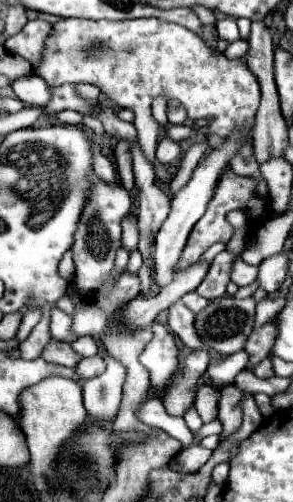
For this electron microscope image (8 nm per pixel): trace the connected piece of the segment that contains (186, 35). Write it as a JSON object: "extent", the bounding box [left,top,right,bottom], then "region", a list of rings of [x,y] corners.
{"extent":[31,18,259,164],"region":[[[65,18],[59,20],[53,26],[55,34],[47,40],[47,50],[43,52],[43,62],[39,64],[39,70],[33,70],[31,74],[41,76],[51,86],[61,86],[65,82],[81,84],[89,82],[101,88],[109,96],[111,102],[115,102],[121,108],[129,108],[135,112],[135,128],[139,136],[139,146],[143,156],[153,164],[155,162],[155,144],[145,144],[145,130],[159,130],[155,118],[151,116],[151,102],[159,94],[163,94],[167,100],[175,98],[179,100],[187,116],[191,120],[199,118],[211,118],[209,122],[209,134],[219,134],[227,138],[235,130],[251,130],[255,122],[255,112],[259,108],[259,84],[255,82],[255,76],[251,70],[247,70],[247,64],[243,60],[229,60],[221,52],[211,52],[205,42],[191,30],[163,22],[157,18],[139,18],[139,20],[81,20],[81,18]]]}

